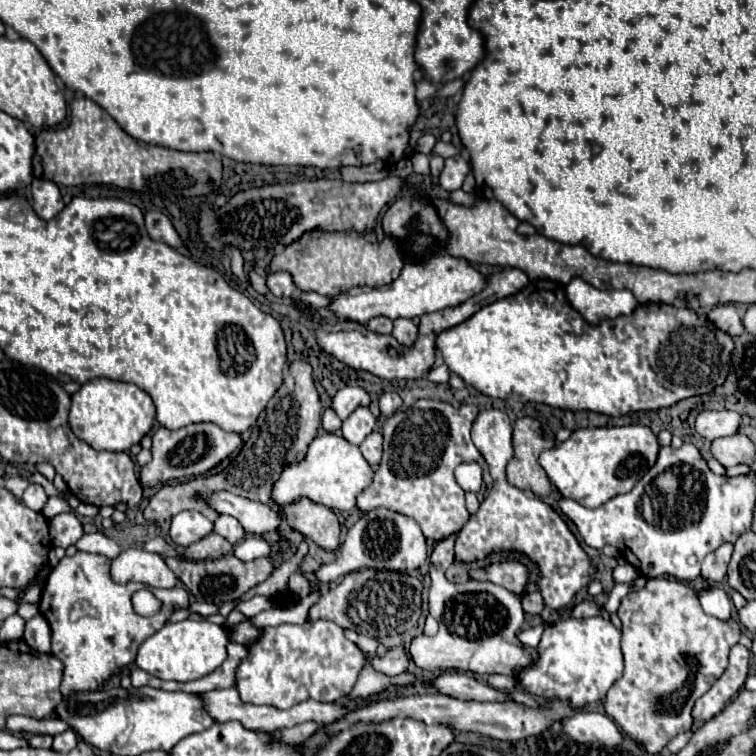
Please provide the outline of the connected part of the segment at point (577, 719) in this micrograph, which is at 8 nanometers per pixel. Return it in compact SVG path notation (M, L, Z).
M578 712L564 720L564 732L576 742L600 742L604 746L618 746L626 740L618 724L606 714L598 712Z

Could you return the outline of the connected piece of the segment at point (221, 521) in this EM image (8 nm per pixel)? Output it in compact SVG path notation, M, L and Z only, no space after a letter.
M220 514L216 520L214 520L214 532L224 536L230 544L236 544L244 538L244 528L240 526L240 522L232 516L226 516L226 514Z

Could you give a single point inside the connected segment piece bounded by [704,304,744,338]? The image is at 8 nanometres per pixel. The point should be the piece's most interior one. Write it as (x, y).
(726, 318)

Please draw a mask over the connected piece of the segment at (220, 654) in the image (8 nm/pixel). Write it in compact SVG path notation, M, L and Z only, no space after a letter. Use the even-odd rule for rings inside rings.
M182 620L176 624L166 624L154 636L144 640L136 656L136 666L162 680L176 680L176 682L198 680L216 670L224 662L226 644L228 644L226 628L212 622Z

